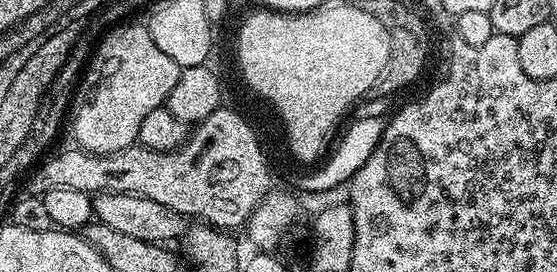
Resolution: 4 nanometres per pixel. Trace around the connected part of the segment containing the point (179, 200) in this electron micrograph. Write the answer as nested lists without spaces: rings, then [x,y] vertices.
[[[221,108],[199,123],[177,150],[154,152],[139,144],[109,154],[89,154],[71,148],[45,157],[27,175],[27,193],[43,195],[54,188],[75,188],[90,195],[122,192],[141,194],[174,208],[188,220],[199,220],[219,230],[243,227],[270,192],[272,174],[256,130],[236,110]]]

